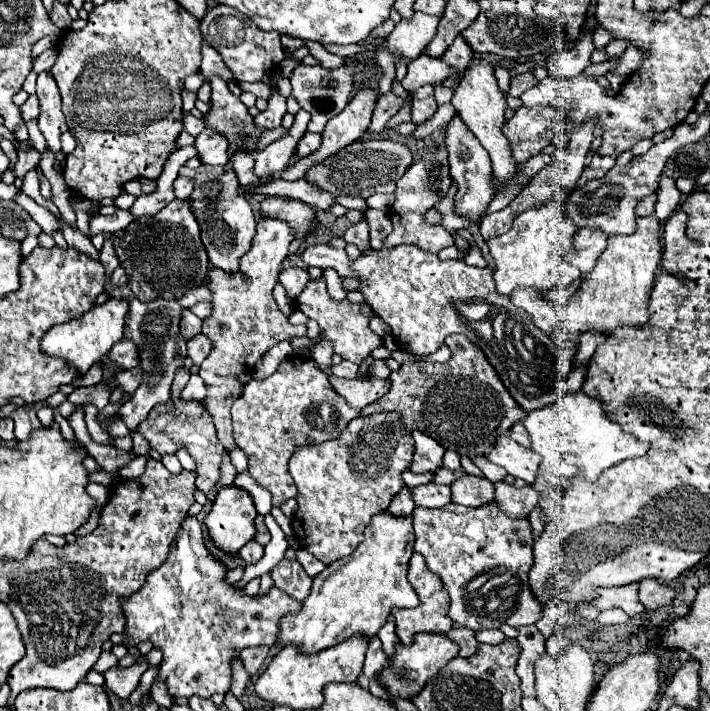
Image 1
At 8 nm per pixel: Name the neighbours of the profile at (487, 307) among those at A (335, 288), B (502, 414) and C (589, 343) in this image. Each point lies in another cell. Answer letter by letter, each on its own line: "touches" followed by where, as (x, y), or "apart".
A: touches (335, 270)
B: touches (490, 365)
C: touches (573, 358)

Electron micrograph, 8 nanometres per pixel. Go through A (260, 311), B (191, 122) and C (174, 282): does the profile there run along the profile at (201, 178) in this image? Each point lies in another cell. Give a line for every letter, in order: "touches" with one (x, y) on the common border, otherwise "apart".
A: touches (242, 256)
B: apart
C: touches (200, 232)

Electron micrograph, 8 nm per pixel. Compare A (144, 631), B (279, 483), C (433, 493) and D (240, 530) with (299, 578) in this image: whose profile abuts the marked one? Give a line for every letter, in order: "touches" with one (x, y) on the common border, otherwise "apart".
A: touches (287, 593)
B: apart
C: apart
D: apart

